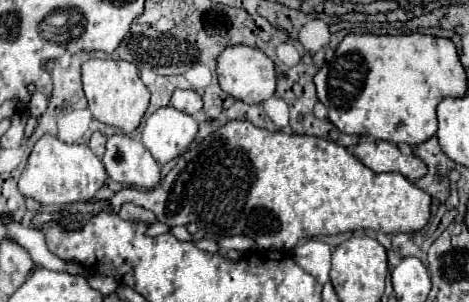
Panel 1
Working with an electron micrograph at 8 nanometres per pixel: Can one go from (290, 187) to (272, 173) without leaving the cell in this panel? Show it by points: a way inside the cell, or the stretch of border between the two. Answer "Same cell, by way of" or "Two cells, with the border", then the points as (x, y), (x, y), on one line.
Same cell, by way of (281, 181)

